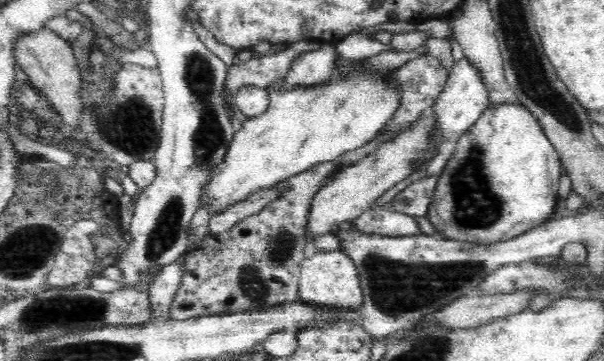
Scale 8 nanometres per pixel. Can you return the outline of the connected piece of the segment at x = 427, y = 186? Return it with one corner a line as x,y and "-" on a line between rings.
440,174
412,182
408,189
405,188
396,195
391,209
398,213
408,213
412,217
426,216
438,179

